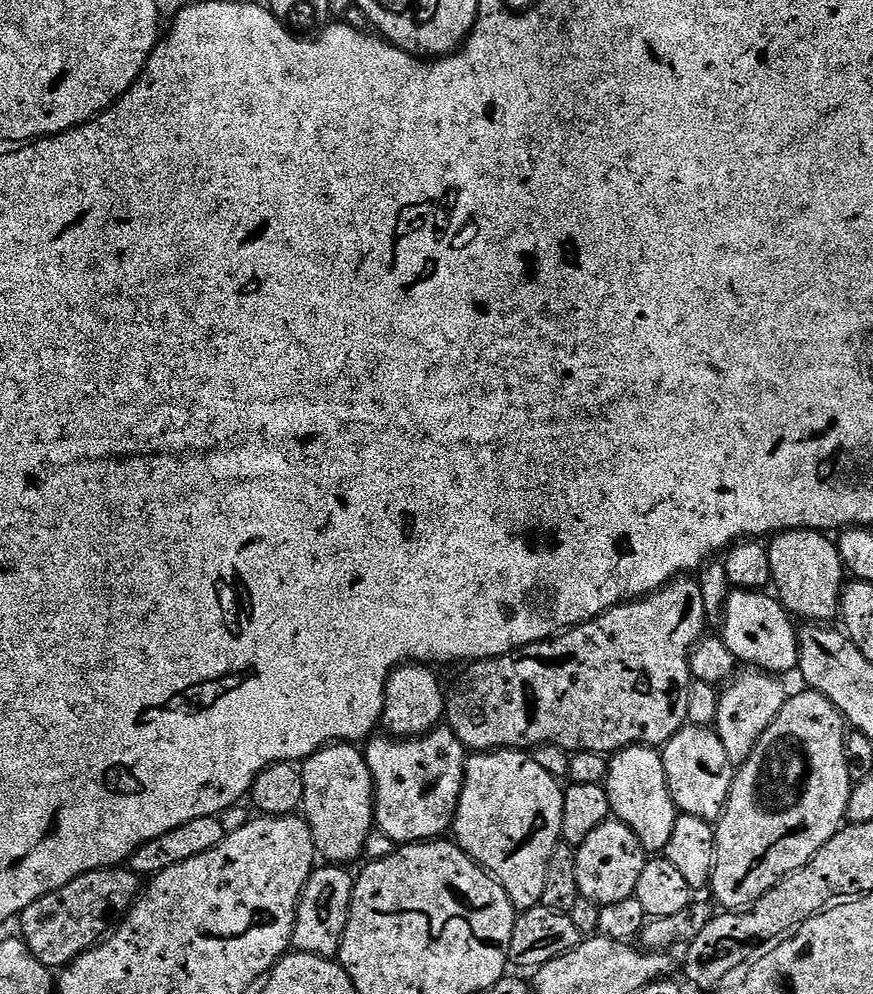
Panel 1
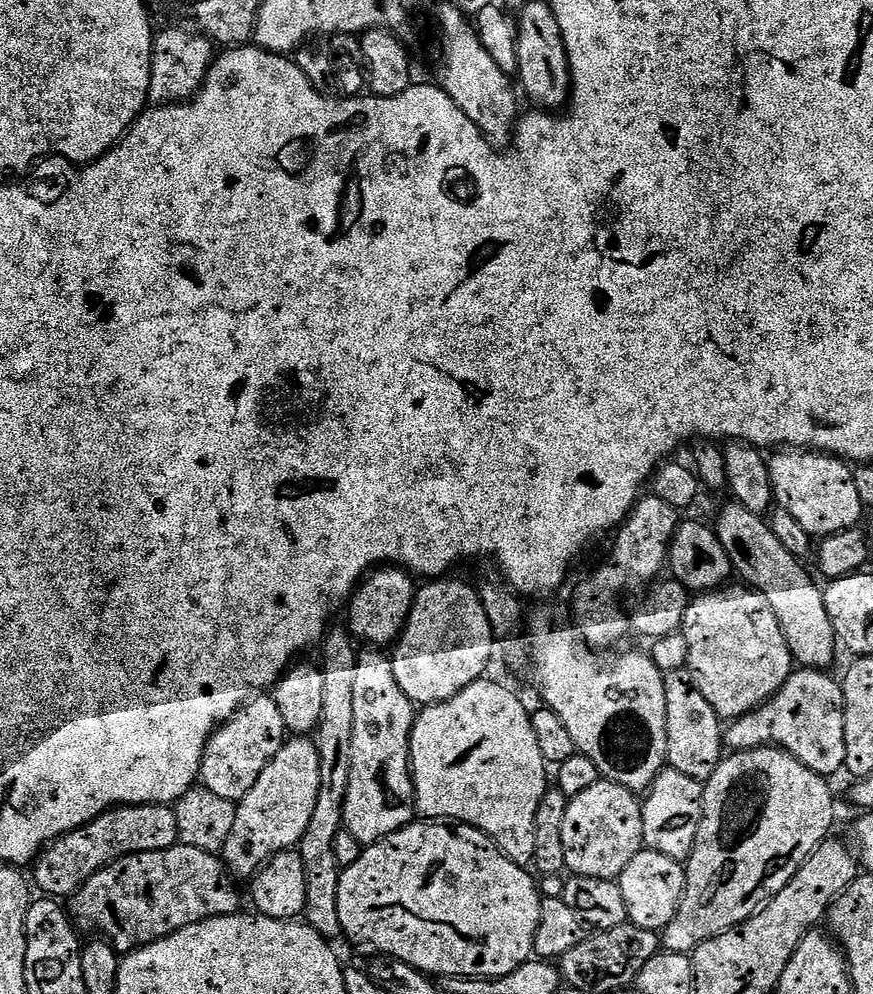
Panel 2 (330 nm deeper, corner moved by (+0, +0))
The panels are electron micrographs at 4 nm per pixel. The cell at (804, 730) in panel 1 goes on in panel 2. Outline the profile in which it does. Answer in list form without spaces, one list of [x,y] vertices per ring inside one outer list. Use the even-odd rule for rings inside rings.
[[[773,747],[725,755],[705,784],[670,767],[658,774],[642,800],[644,843],[666,858],[686,862],[684,897],[678,914],[663,929],[663,951],[695,952],[702,942],[746,922],[789,884],[836,824],[836,796],[828,784],[798,758]]]

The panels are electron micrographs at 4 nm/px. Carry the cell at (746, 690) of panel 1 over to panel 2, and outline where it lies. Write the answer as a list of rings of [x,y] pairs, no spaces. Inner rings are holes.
[[[748,586],[732,587],[697,595],[688,605],[682,629],[690,679],[724,722],[761,708],[784,689],[794,671],[792,651],[766,598]],[[735,620],[752,620],[752,624],[732,624]]]

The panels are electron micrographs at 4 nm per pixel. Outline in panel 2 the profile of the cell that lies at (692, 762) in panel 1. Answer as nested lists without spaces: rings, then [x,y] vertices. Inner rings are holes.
[[[683,671],[669,672],[665,675],[666,686],[666,734],[668,735],[667,767],[678,770],[695,780],[706,782],[718,770],[721,760],[726,755],[724,743],[725,729],[720,716],[702,698],[695,684]]]

